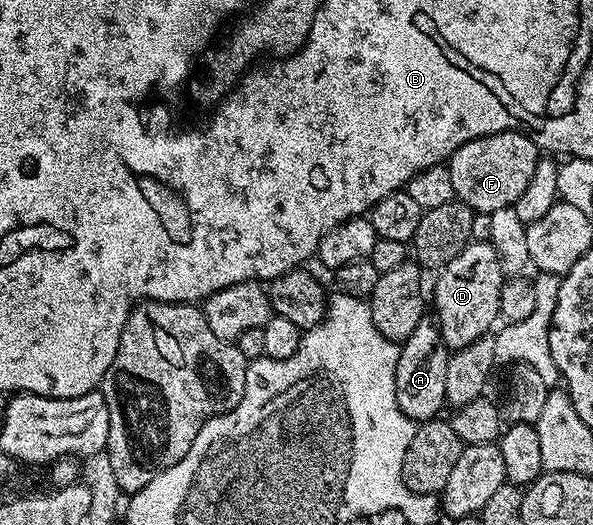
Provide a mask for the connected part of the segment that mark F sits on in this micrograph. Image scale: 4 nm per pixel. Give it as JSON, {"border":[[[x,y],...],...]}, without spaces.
{"border":[[[499,131],[493,135],[483,135],[474,141],[466,141],[446,161],[450,182],[454,185],[454,193],[459,202],[464,203],[475,214],[492,215],[498,209],[515,207],[518,197],[526,193],[526,185],[530,185],[530,177],[534,177],[534,169],[540,163],[542,152],[536,146],[536,140],[523,131]]]}

